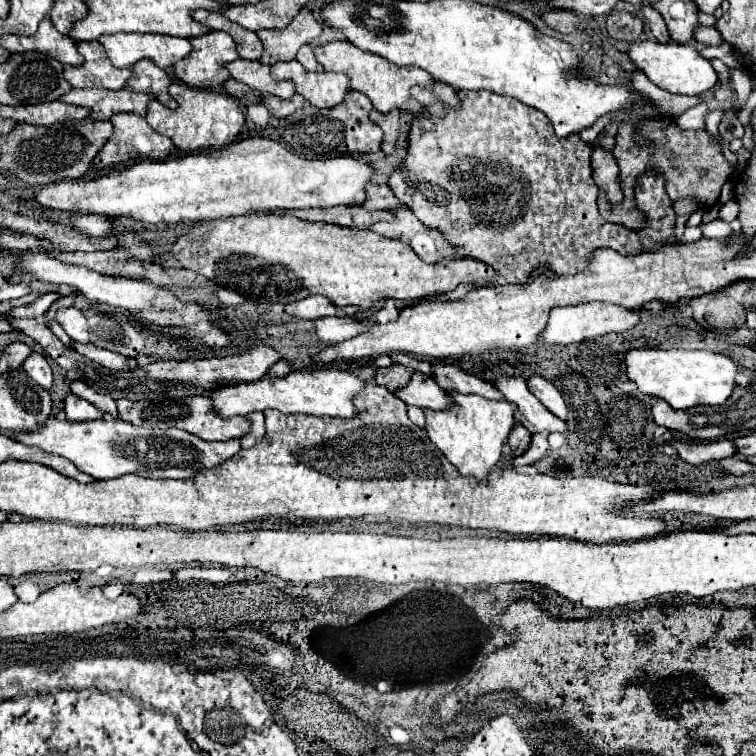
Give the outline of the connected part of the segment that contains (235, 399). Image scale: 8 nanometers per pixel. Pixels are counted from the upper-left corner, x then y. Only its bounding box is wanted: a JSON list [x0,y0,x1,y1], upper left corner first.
[212,368,366,418]

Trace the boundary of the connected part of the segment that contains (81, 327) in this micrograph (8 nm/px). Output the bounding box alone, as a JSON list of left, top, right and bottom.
[56,308,90,344]

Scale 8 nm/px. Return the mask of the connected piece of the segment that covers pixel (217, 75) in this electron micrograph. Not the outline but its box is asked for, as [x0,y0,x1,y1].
[174,32,238,90]

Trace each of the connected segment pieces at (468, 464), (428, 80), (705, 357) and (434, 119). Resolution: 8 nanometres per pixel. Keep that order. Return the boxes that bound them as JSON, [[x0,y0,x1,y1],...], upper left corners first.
[[424,392,514,482],[314,42,434,114],[626,350,738,410],[388,90,676,284]]

